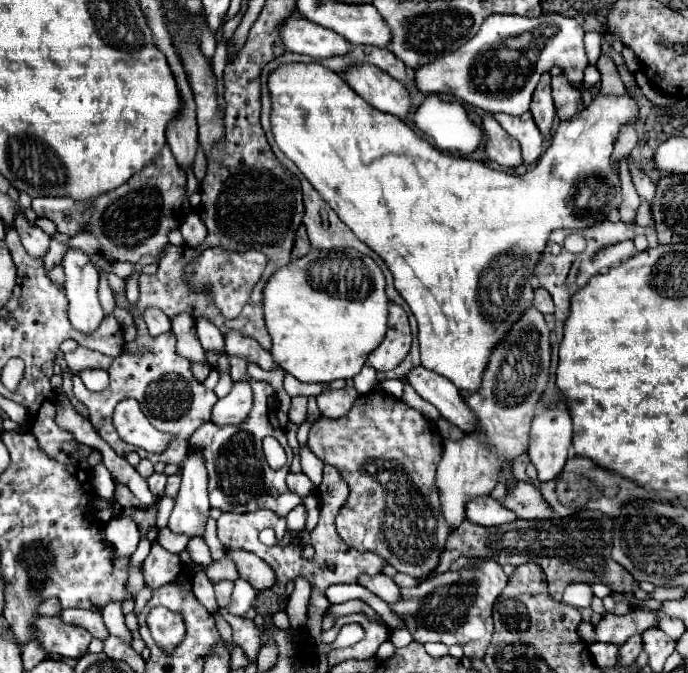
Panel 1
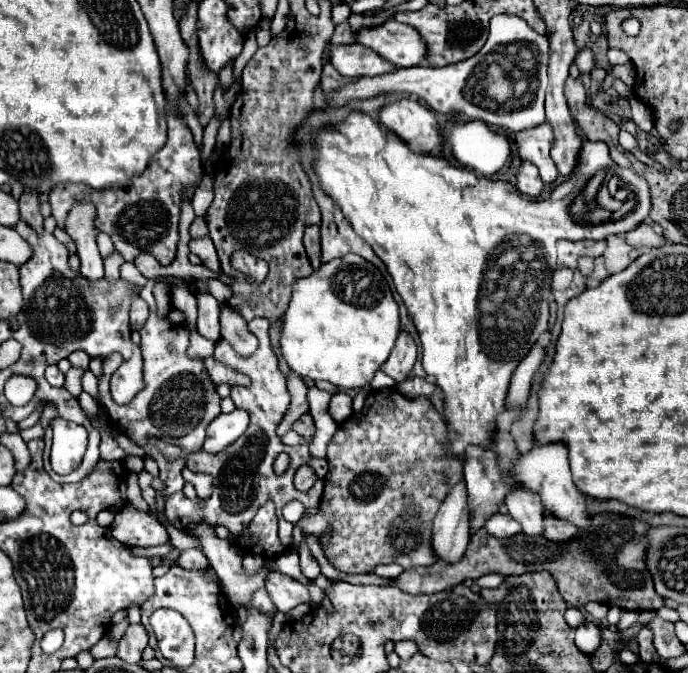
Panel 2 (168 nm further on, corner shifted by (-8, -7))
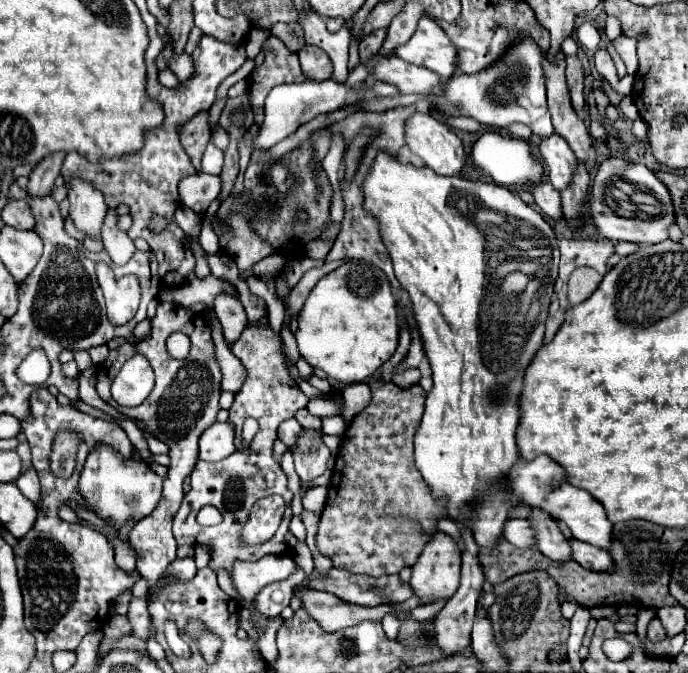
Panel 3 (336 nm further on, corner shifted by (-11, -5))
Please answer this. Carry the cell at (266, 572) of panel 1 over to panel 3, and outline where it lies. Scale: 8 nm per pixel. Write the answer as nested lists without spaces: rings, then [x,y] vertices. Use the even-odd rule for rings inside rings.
[[[310,589],[296,591],[296,595],[302,599],[304,609],[326,633],[354,627],[360,621],[382,621],[382,617],[390,613],[390,605],[386,603],[376,607],[362,607],[362,605],[342,601],[332,593],[320,593]]]

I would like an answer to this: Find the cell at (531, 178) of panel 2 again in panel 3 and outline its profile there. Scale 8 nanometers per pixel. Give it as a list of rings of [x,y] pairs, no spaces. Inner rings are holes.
[[[540,183],[534,187],[532,191],[536,205],[542,209],[544,215],[548,215],[550,219],[558,221],[562,219],[562,201],[560,201],[560,193],[556,189],[552,189],[550,183]]]

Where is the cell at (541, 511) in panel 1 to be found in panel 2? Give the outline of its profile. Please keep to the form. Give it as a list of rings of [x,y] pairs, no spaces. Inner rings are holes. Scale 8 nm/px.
[[[553,513],[545,515],[543,517],[543,535],[547,539],[553,539],[553,541],[565,541],[565,539],[571,539],[575,533],[577,533],[577,527],[565,519],[559,519],[559,517],[553,517]]]

